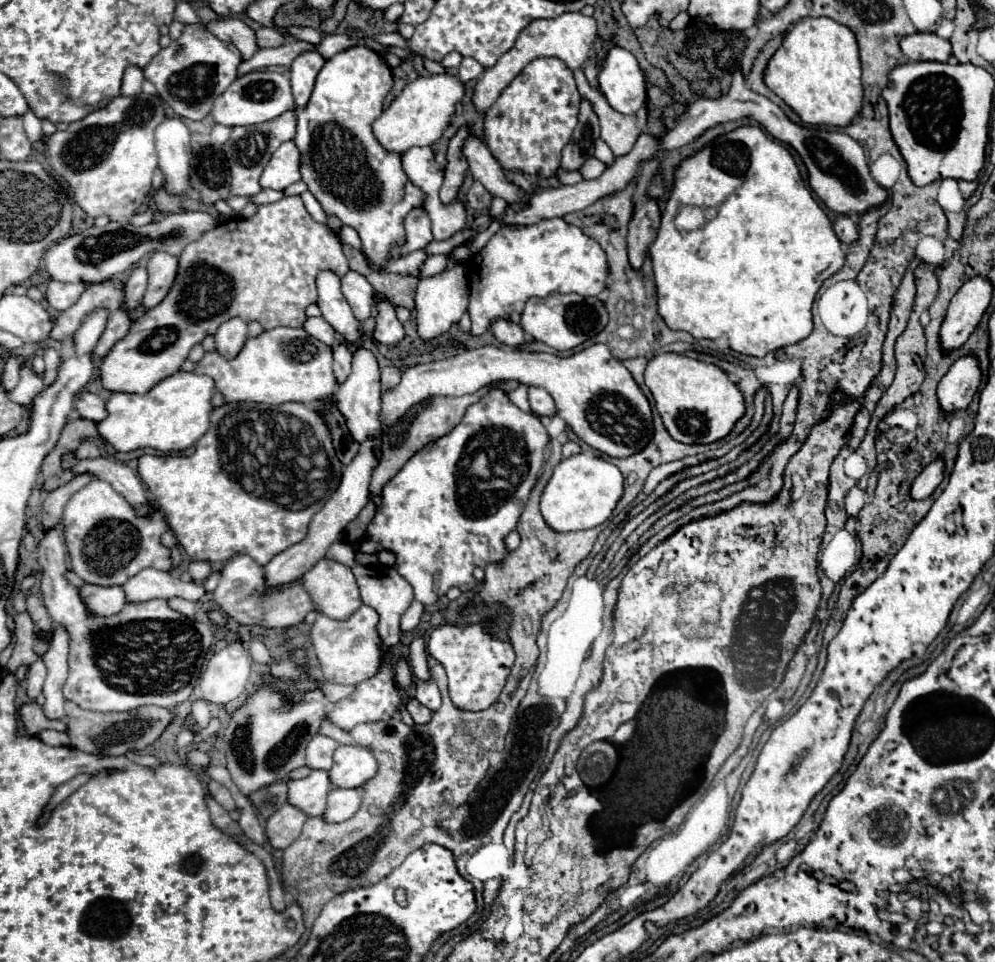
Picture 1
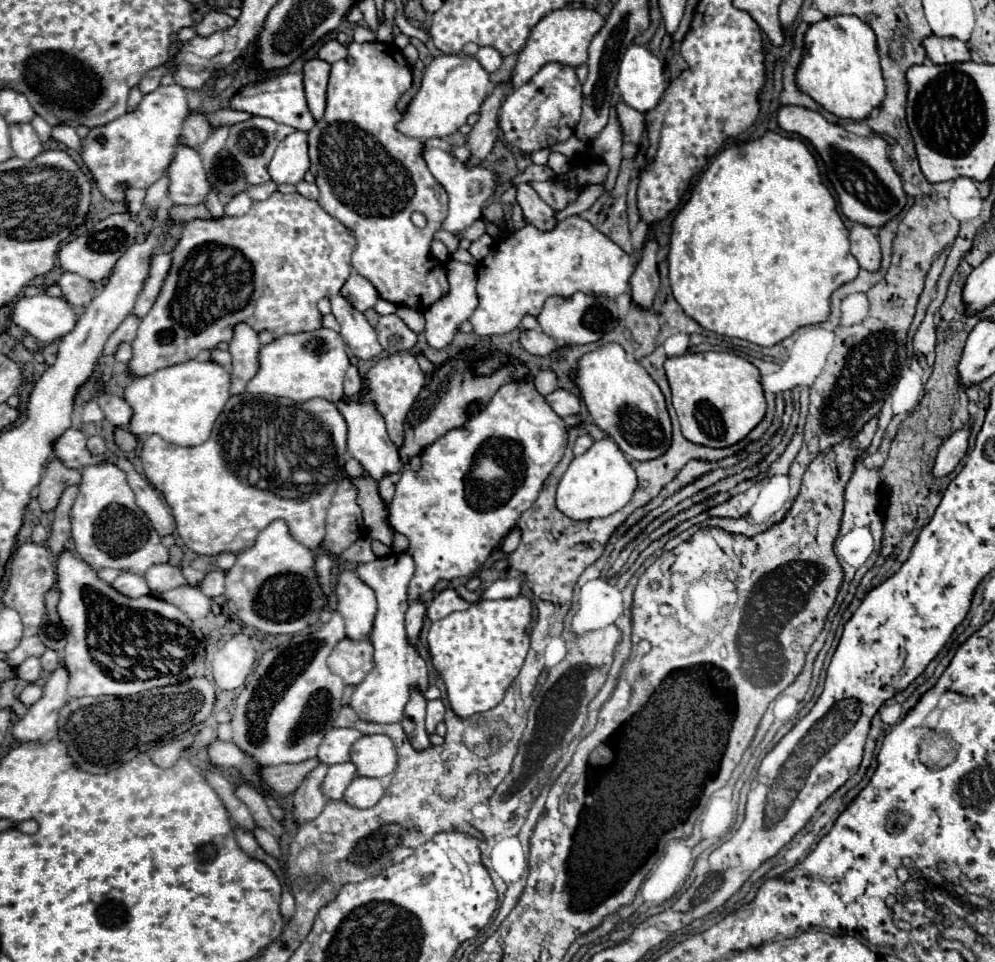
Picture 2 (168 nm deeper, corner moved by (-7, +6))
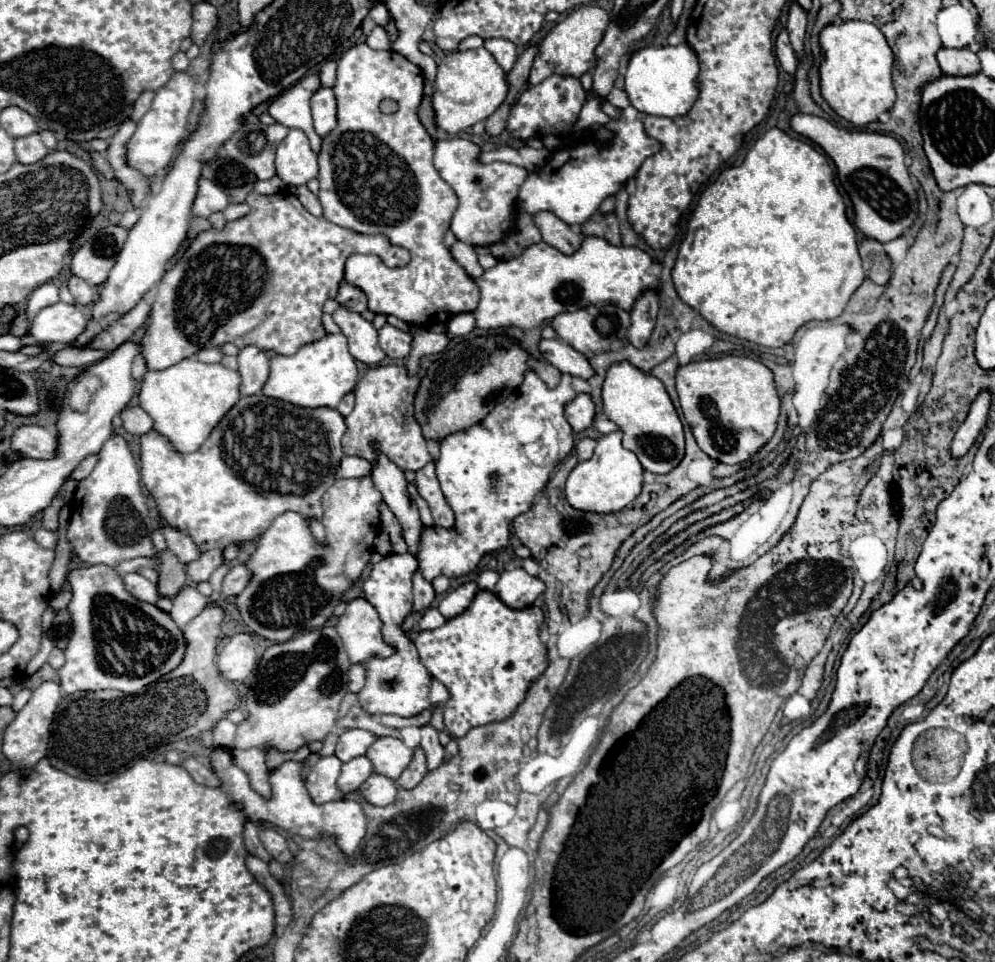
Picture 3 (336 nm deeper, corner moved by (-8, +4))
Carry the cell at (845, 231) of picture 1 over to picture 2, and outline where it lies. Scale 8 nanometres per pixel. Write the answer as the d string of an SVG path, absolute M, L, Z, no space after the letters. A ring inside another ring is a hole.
M854 224L854 228L850 230L850 252L858 260L860 268L864 268L868 272L880 270L882 254L880 254L878 236L872 228L862 226L862 224Z

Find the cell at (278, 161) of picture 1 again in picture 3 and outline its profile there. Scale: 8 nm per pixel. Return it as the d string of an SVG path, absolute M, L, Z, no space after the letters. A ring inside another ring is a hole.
M289 130L277 148L275 172L289 186L301 186L317 178L317 154L311 150L303 130Z

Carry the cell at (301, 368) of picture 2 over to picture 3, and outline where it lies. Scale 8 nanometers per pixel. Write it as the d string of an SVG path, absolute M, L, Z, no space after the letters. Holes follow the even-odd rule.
M325 334L321 340L301 346L293 356L273 356L271 372L263 386L263 394L277 398L295 406L335 408L341 398L351 392L357 384L357 366L347 348L347 338L343 334Z

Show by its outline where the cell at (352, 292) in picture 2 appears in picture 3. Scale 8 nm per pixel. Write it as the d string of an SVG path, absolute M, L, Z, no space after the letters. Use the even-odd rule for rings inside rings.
M343 282L341 288L339 288L339 294L337 294L337 302L353 312L363 312L367 308L367 298L365 298L365 292L353 284L347 284Z

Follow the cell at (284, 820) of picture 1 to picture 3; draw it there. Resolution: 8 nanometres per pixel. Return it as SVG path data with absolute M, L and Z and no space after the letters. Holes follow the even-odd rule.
M335 756L319 758L313 764L309 776L305 778L305 786L315 804L325 804L343 798L343 794L335 786L339 772L341 772L341 762Z

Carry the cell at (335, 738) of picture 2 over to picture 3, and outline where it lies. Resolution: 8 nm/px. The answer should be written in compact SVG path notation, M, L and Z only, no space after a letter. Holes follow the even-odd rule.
M353 728L353 730L347 730L339 736L337 740L337 746L335 746L335 756L341 760L341 762L349 762L357 756L363 756L365 750L375 742L375 736L367 730L359 730L359 728Z

